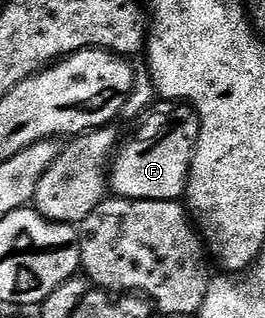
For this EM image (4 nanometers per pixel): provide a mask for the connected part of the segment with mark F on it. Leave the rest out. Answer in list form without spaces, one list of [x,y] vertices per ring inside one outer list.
[[[189,104],[171,106],[174,106],[171,110],[155,109],[147,113],[137,127],[138,138],[127,146],[126,143],[119,145],[108,171],[109,189],[117,197],[176,202],[185,195],[194,150],[198,147],[200,120]]]

